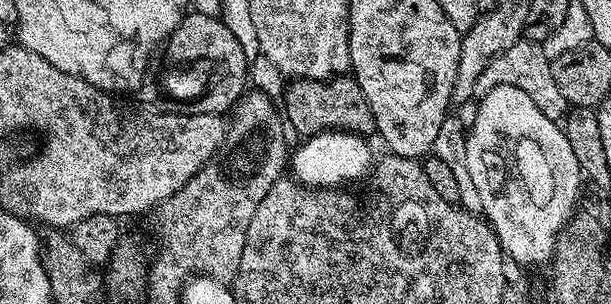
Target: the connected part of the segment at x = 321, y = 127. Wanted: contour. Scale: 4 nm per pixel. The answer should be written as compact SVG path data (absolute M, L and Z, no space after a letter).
M353 75L335 76L333 80L296 80L291 79L286 88L286 108L284 104L284 120L291 129L299 132L299 137L309 138L318 132L352 132L367 134L375 131L372 110L364 98L364 90L354 81Z

